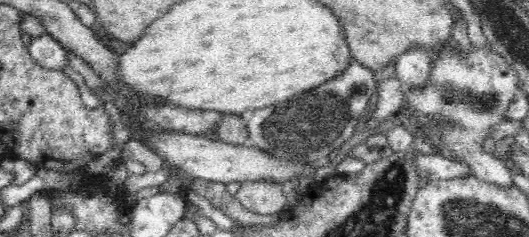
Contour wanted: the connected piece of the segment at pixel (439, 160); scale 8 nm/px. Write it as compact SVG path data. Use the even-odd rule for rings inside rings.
M438 151L431 155L422 155L417 152L417 168L420 179L452 180L456 177L471 176L471 165L448 157Z

